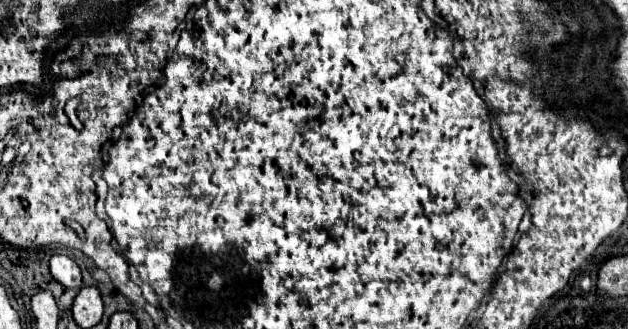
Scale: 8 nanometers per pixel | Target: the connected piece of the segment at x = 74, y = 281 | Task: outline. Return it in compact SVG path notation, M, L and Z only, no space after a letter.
M54 255L50 259L50 271L52 277L62 283L68 289L80 289L82 285L82 275L80 275L80 267L74 263L74 259L66 257L66 255Z

